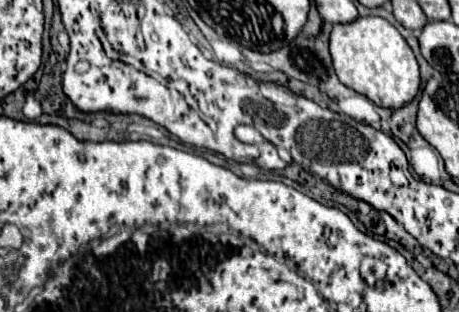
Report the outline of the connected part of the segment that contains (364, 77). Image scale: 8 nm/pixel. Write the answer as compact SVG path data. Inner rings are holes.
M359 16L347 24L335 24L329 36L329 50L337 78L377 106L401 108L419 92L419 66L397 28L379 16Z

